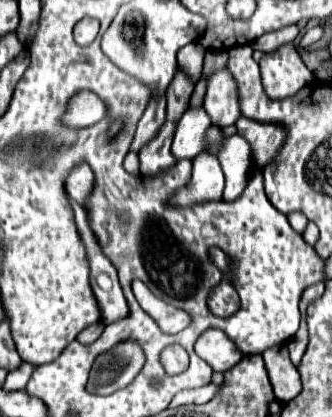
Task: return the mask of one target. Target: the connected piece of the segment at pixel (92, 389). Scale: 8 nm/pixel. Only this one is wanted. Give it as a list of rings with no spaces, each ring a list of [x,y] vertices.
[[[119,343],[109,353],[109,377],[91,377],[87,383],[89,393],[111,395],[117,389],[127,387],[145,363],[145,355],[137,343]]]

